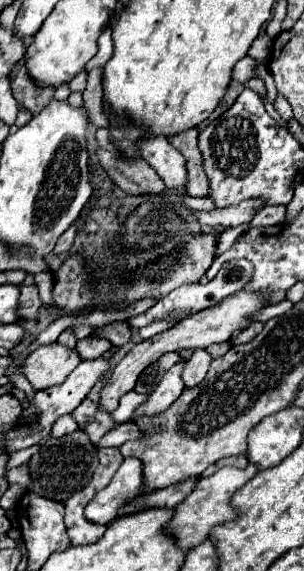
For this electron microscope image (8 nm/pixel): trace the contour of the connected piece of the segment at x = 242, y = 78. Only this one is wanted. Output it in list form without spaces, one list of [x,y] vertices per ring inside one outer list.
[[[244,57],[244,59],[234,67],[234,79],[240,81],[240,83],[246,83],[248,79],[256,77],[254,69],[256,69],[256,61],[254,61],[252,57]]]

